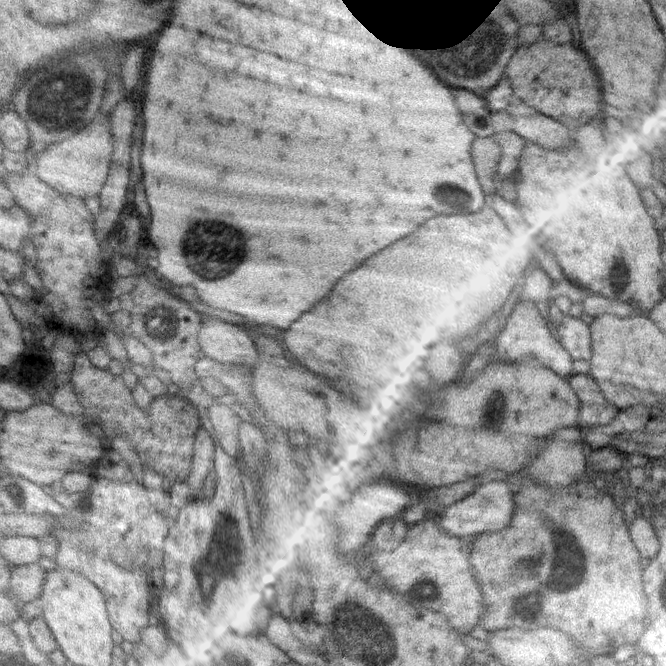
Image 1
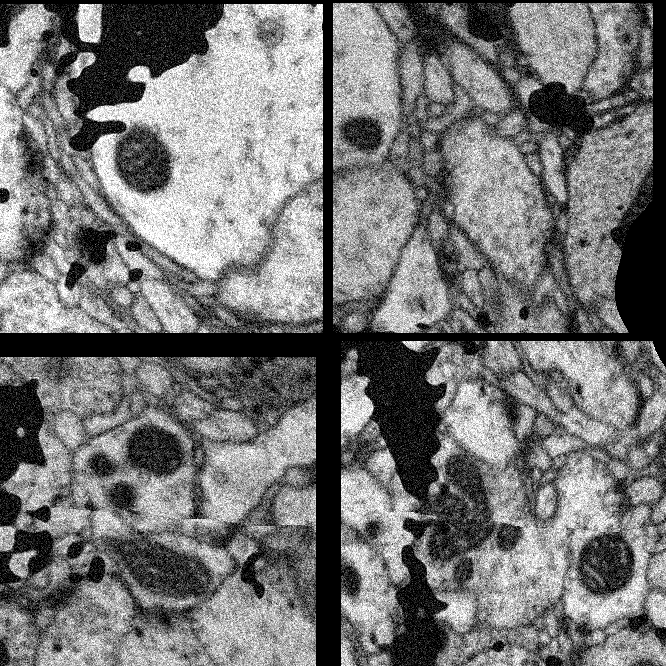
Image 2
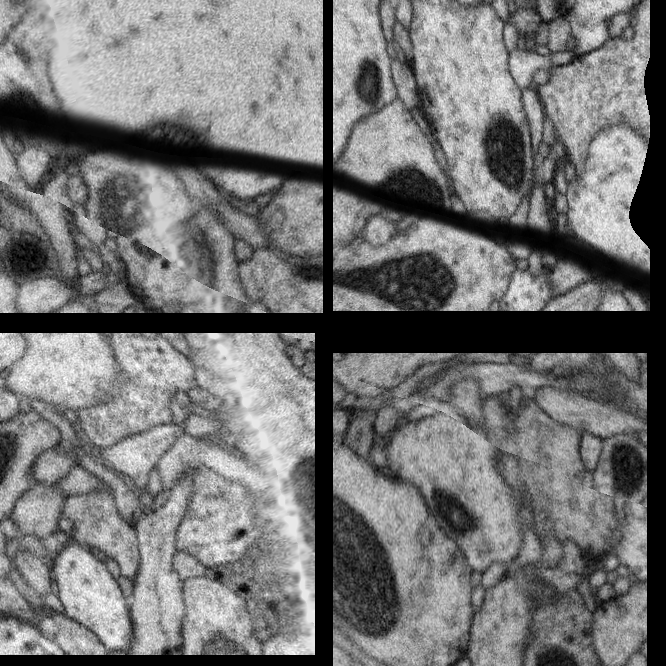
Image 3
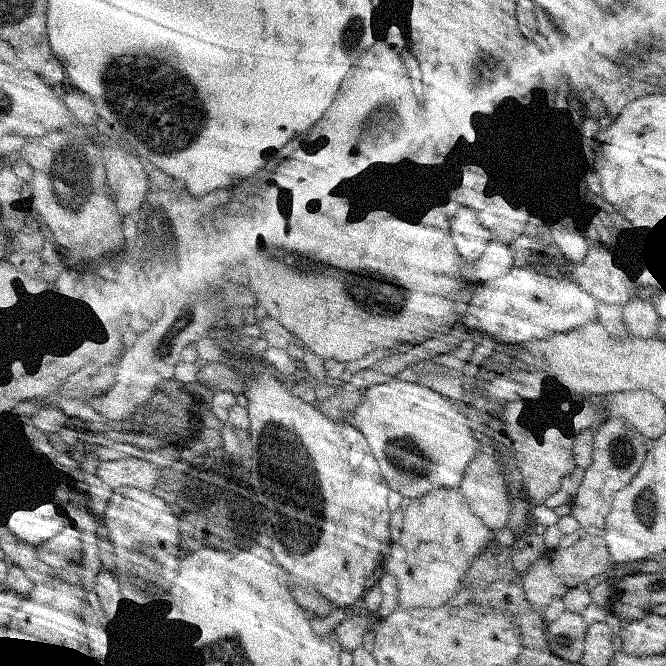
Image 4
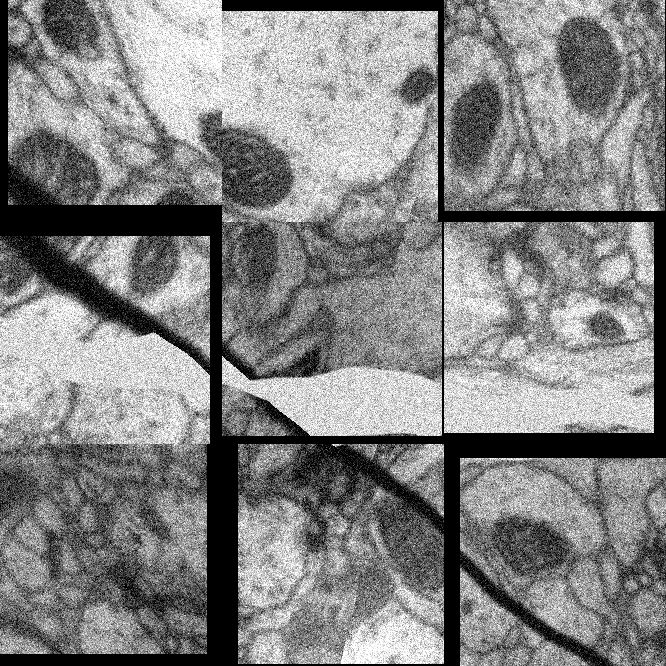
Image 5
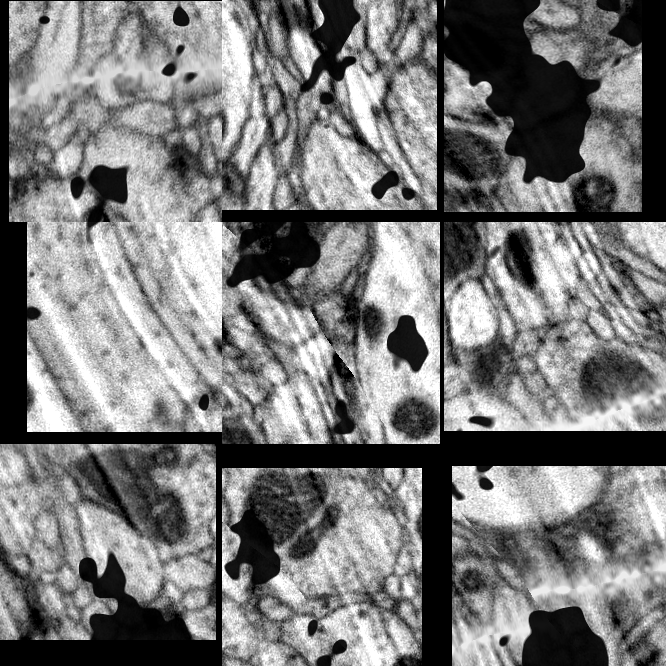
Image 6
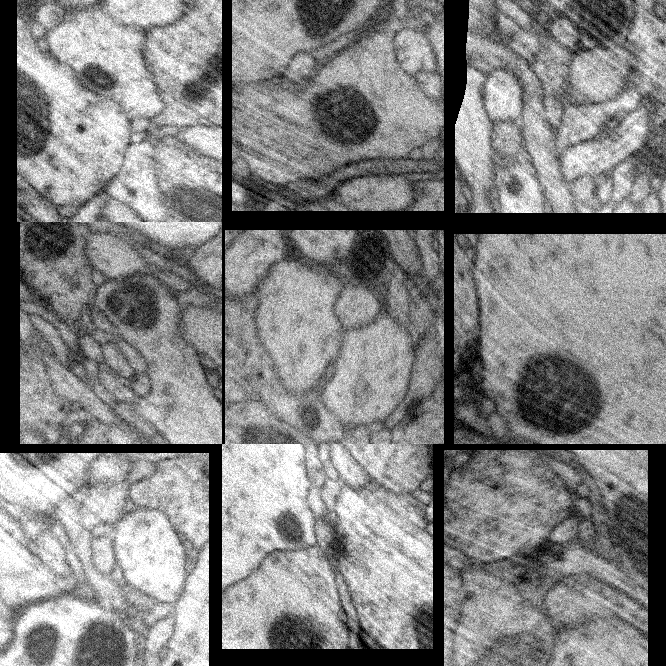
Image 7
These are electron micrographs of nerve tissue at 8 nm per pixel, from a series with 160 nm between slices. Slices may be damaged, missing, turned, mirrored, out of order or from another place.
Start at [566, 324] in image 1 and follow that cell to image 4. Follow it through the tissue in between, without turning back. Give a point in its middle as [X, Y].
[472, 239]

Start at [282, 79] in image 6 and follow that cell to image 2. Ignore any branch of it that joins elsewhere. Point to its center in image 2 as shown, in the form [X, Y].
[439, 79]

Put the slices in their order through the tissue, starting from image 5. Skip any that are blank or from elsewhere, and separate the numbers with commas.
5, 4, 3, 7, 1, 2, 6

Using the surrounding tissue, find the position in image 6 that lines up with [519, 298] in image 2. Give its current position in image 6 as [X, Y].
[191, 50]

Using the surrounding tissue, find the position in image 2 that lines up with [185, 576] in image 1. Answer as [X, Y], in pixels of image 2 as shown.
[98, 476]

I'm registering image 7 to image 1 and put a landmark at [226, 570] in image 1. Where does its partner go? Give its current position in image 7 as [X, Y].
[534, 475]

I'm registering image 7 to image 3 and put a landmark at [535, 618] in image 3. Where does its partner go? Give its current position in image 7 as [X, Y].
[196, 167]

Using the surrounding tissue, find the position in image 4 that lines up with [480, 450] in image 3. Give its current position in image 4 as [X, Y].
[417, 407]

